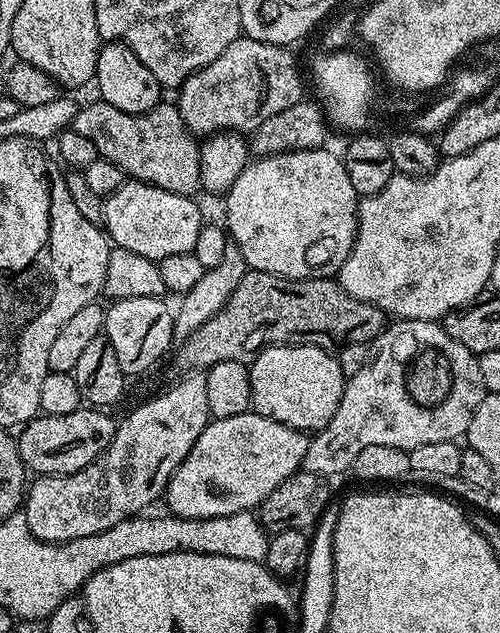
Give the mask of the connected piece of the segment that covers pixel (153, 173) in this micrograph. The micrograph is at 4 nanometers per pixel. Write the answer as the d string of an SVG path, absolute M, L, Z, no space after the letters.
M102 101L82 104L75 118L73 129L77 133L89 137L93 145L97 145L100 156L109 160L117 169L121 169L124 176L141 183L151 183L154 187L165 189L174 195L194 196L195 190L200 190L199 178L201 177L201 157L199 156L200 140L191 134L191 130L185 125L178 106L174 102L159 102L151 111L140 115L121 113L121 109L113 109L113 105Z

